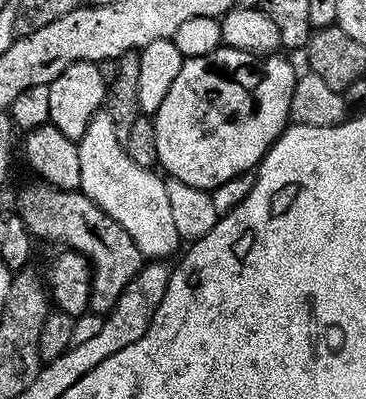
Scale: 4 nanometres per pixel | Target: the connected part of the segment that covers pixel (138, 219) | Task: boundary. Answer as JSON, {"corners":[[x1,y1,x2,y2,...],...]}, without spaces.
{"corners":[[105,112,96,116,93,124,89,124,89,132,85,132,83,141,79,143,79,151,82,193,113,216,129,236,133,236,133,244,137,244,144,259,167,260,170,254,178,255,181,239,173,221,167,182,159,179,155,170,146,170,141,168,141,164,129,160,124,139,120,138,119,129,113,124,113,116]]}

